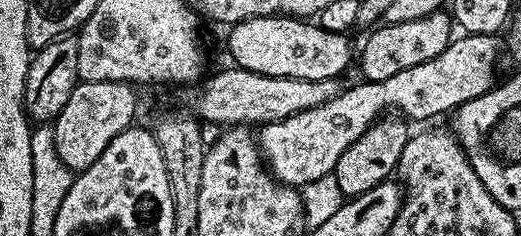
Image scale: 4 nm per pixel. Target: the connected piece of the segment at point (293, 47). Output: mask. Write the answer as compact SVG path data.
M269 16L267 18L247 18L235 23L228 34L228 54L235 65L242 70L258 72L262 76L286 76L302 80L326 80L340 78L343 70L354 62L354 46L348 43L348 34L323 30L318 24L295 16Z

